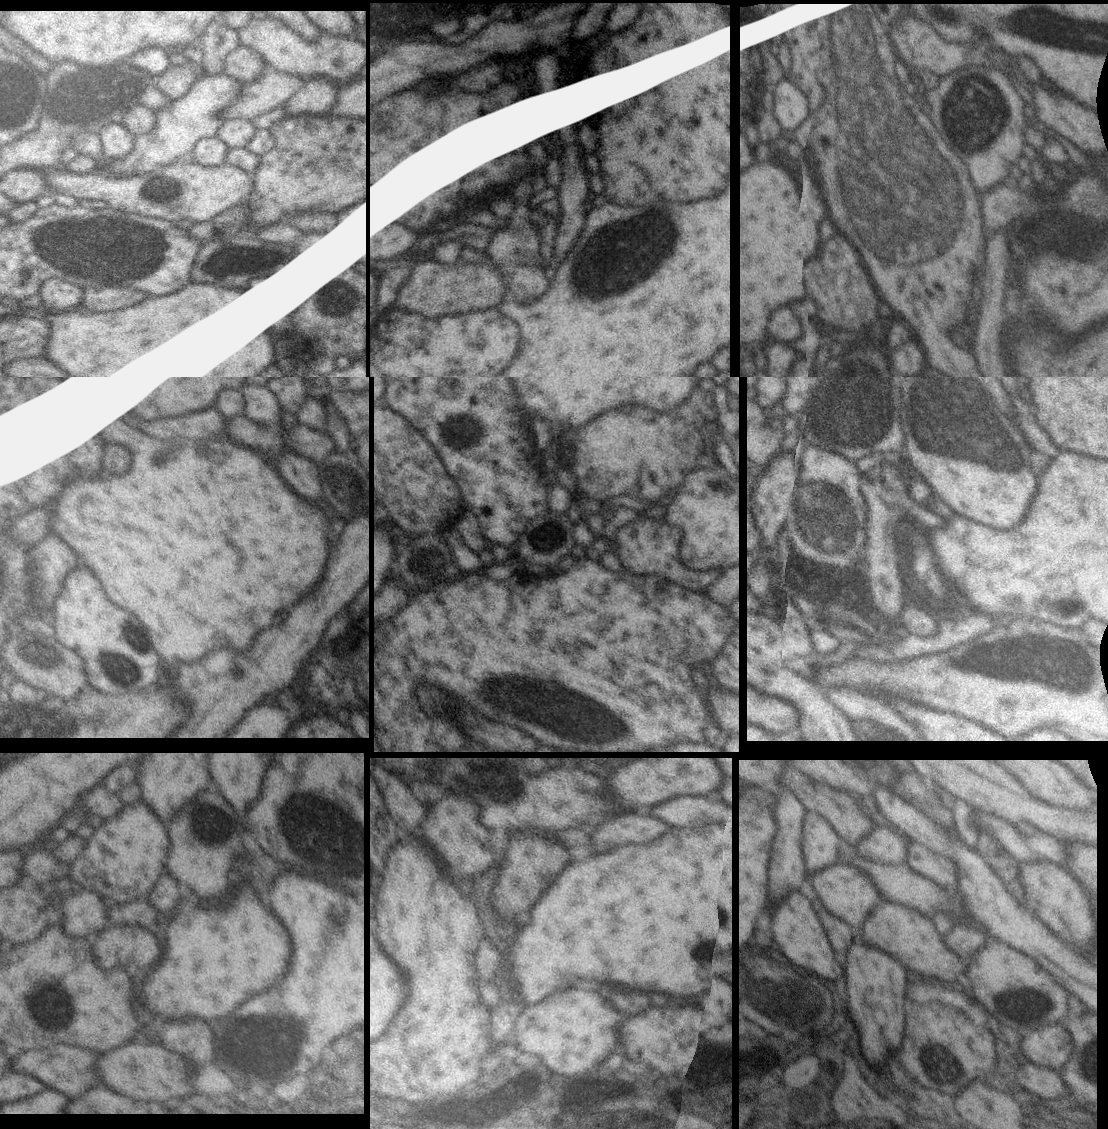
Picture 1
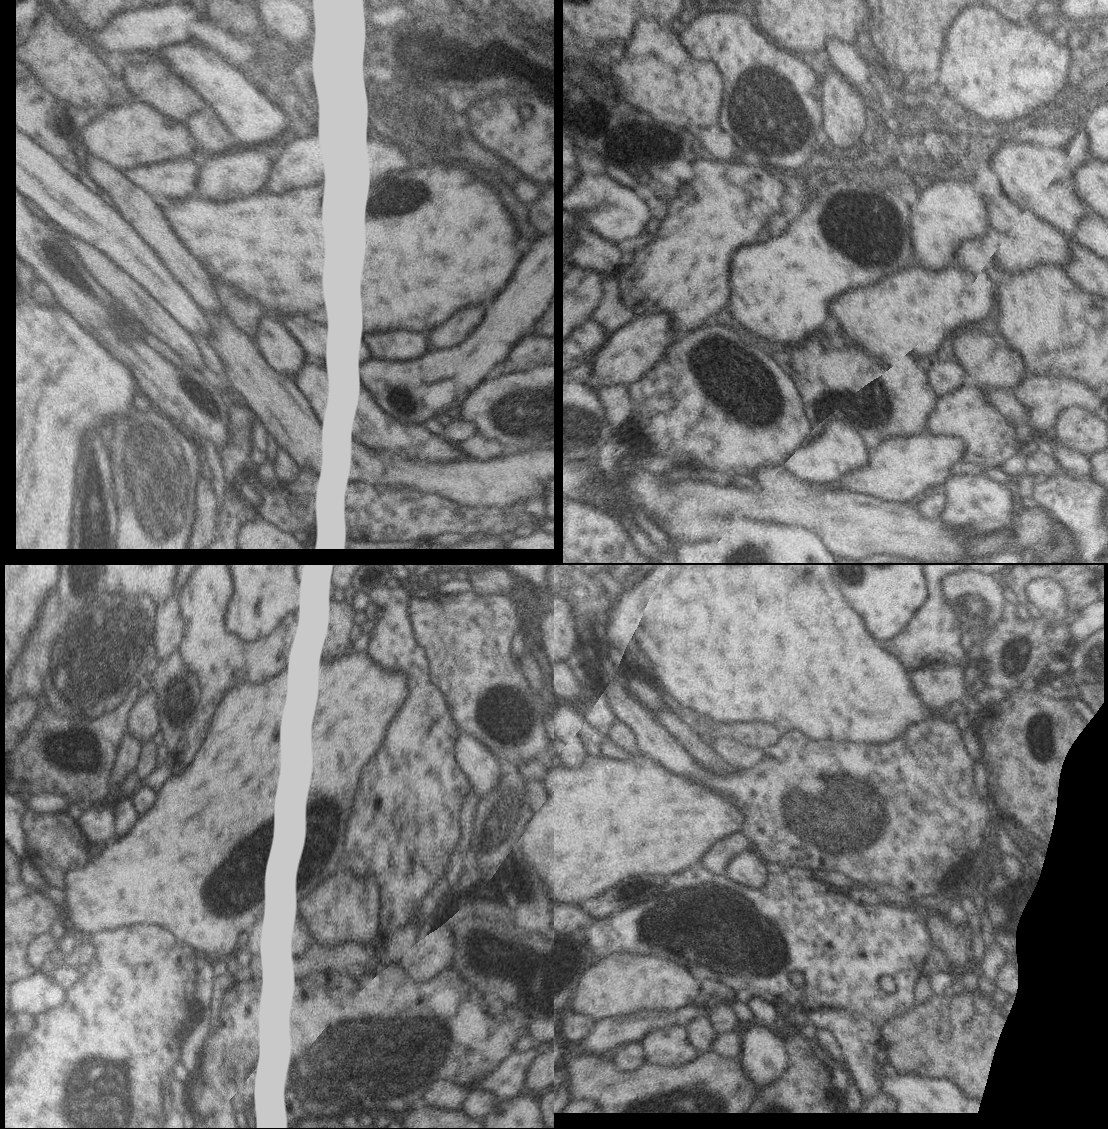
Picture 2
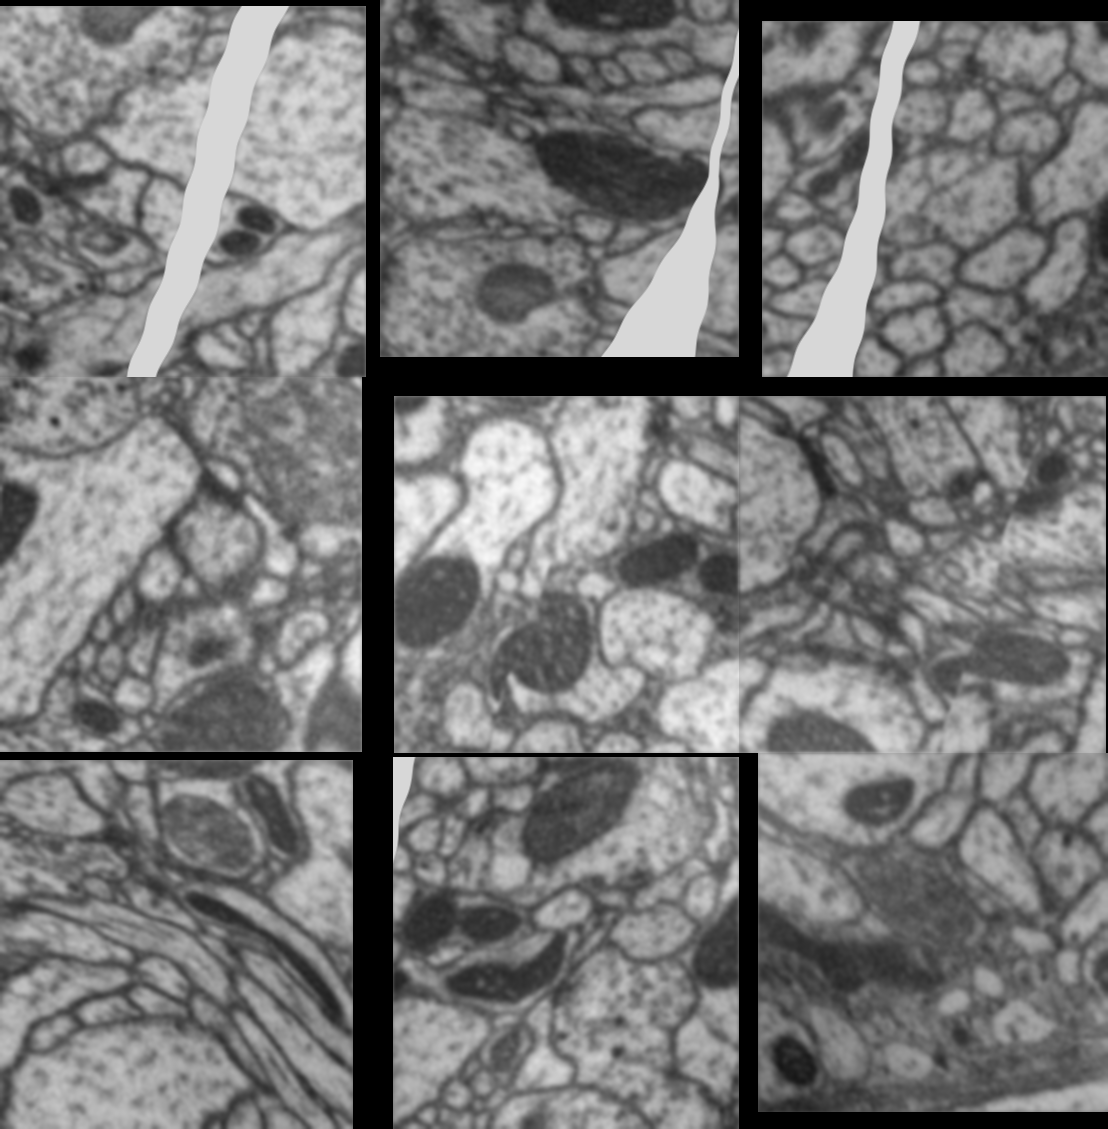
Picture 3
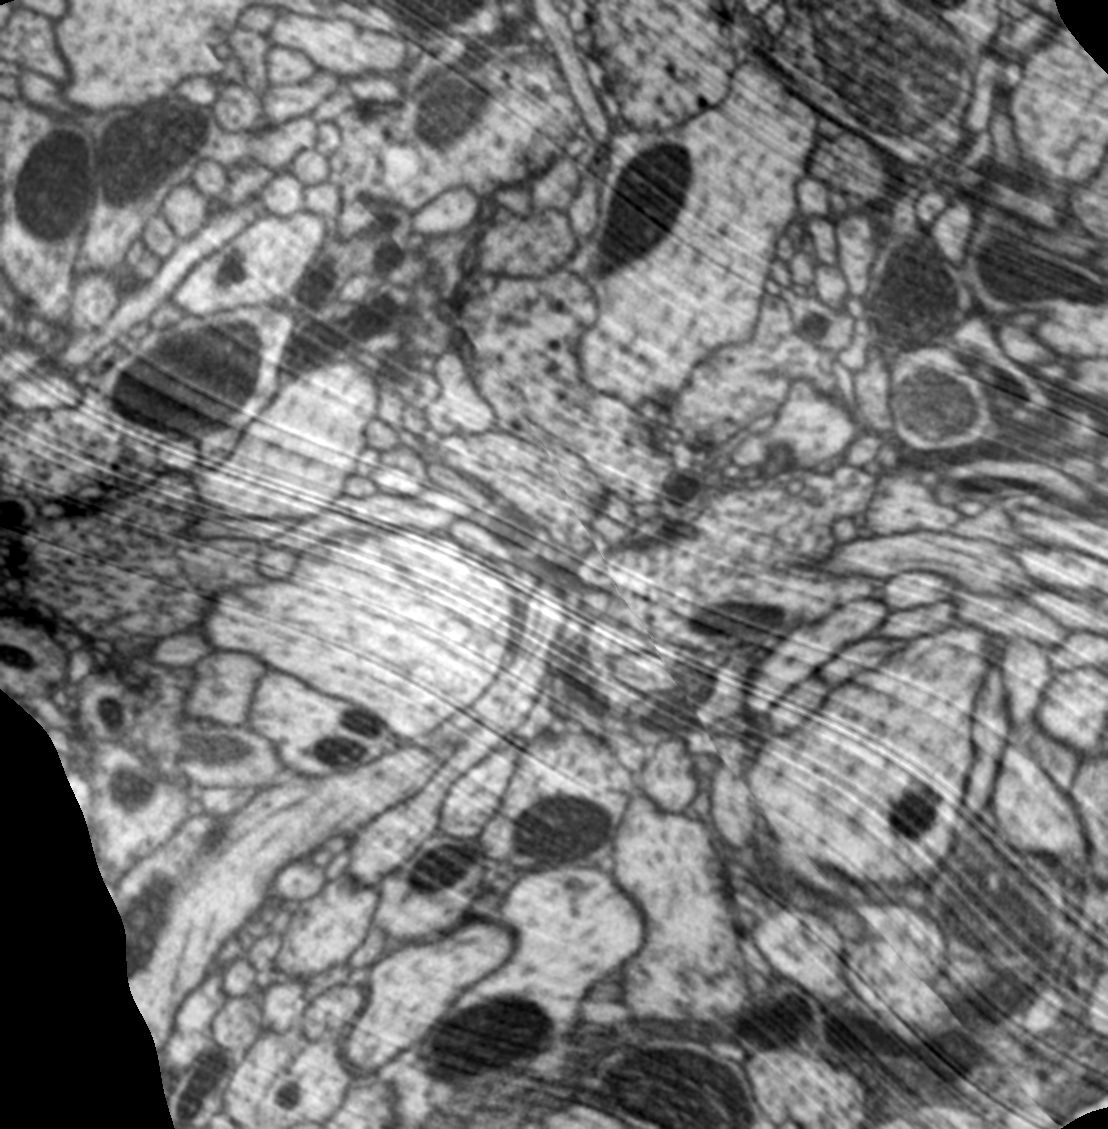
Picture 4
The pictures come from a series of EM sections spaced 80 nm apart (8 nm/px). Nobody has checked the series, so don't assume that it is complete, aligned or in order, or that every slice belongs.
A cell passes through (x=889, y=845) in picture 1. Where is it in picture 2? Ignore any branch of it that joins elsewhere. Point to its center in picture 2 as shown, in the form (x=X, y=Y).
(x=169, y=179)

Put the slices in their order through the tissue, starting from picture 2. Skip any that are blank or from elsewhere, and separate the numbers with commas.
2, 3, 4, 1

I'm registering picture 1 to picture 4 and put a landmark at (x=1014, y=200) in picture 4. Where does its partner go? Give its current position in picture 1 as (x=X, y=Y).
(x=975, y=368)

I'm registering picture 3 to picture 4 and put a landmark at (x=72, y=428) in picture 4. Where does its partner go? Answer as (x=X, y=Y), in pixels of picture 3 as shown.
(x=483, y=149)

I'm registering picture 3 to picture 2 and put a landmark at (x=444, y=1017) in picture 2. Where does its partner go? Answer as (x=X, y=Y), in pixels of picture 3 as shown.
(x=534, y=866)

